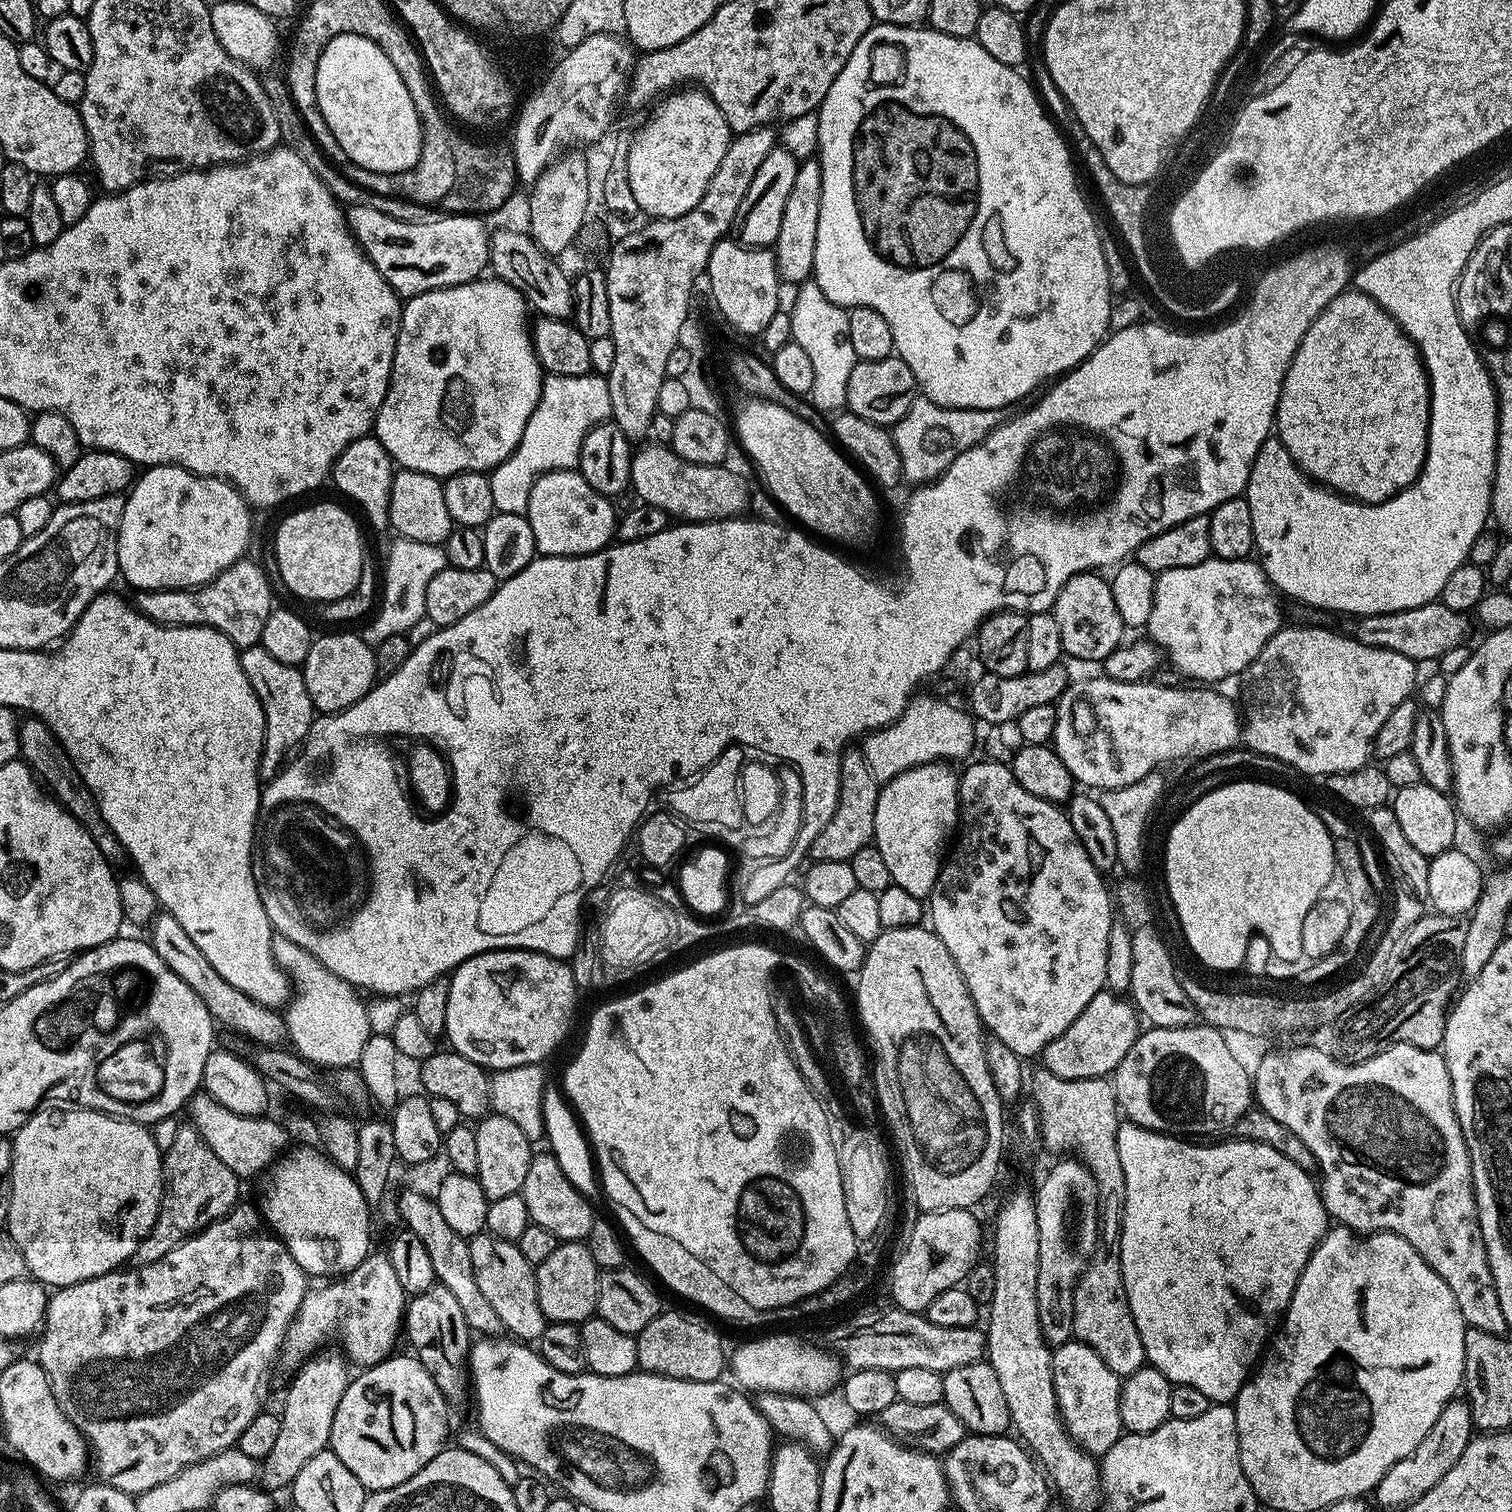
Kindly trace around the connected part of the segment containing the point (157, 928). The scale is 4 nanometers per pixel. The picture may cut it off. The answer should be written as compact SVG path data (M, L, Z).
M167 914L157 915L150 931L152 931L152 938L150 937L152 949L160 955L162 962L166 962L166 966L171 972L178 974L178 978L182 978L182 982L186 982L186 986L190 986L197 992L217 1025L225 1024L230 1031L237 1032L238 1035L245 1036L246 1039L253 1040L256 1044L264 1044L260 1046L268 1050L275 1049L279 1045L276 1043L283 1036L285 1039L286 1032L282 1027L281 1013L254 1003L249 996L242 995L223 980L210 966L210 962L206 962L206 956L202 954L202 950L198 950L198 946L194 946L190 934L186 934L186 930L182 930L178 918Z

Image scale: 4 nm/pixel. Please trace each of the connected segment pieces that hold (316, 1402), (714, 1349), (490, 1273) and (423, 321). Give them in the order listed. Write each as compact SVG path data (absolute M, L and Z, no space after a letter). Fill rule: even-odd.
M297 1373L296 1377L298 1383L295 1393L286 1399L282 1408L282 1427L275 1453L262 1466L262 1484L268 1490L287 1489L302 1470L302 1466L306 1466L306 1462L314 1458L316 1453L323 1452L329 1447L340 1411L340 1400L344 1398L344 1392L348 1389L345 1384L340 1384L340 1388L336 1388L336 1384L328 1384L328 1380L324 1380L320 1388L316 1388L316 1384L308 1380L308 1376Z
M661 1315L640 1333L636 1349L639 1367L654 1376L669 1376L672 1380L715 1385L716 1379L726 1372L726 1348L724 1352L719 1334L696 1320L687 1320L684 1316Z
M481 1234L468 1240L470 1258L474 1266L474 1274L478 1278L478 1286L482 1294L494 1306L498 1318L502 1318L505 1329L517 1341L536 1342L543 1334L546 1321L536 1289L536 1274L533 1265L528 1263L525 1253L516 1249L511 1239ZM516 1335L516 1336L515 1336Z
M477 278L470 281L469 284L459 284L453 288L440 288L438 291L427 292L422 296L409 299L403 305L402 336L404 341L402 350L397 351L396 354L392 382L386 401L387 406L381 408L374 425L376 439L382 442L388 455L400 468L418 470L422 474L441 478L457 476L460 472L487 473L489 470L497 468L520 445L522 434L538 406L540 394L544 391L545 377L542 375L540 359L536 356L536 346L530 331L530 320L528 324L530 308L524 299L524 293L499 278L484 279Z

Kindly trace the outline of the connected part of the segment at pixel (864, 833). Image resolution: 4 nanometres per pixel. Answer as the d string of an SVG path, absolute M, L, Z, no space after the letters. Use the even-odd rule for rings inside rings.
M845 751L840 760L840 805L832 821L822 830L814 843L814 852L820 860L851 861L857 852L865 851L864 844L873 839L876 831L876 807L881 785L868 769L867 762L859 751Z

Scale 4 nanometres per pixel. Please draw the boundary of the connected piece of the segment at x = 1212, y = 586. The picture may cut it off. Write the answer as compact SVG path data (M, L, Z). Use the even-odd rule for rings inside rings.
M1209 558L1204 560L1198 566L1190 566L1189 568L1171 568L1165 572L1159 573L1156 578L1156 601L1154 602L1154 610L1150 614L1150 622L1148 623L1146 632L1150 640L1163 649L1167 659L1172 659L1172 664L1184 676L1193 676L1196 682L1216 682L1212 680L1228 680L1231 676L1236 676L1239 672L1247 673L1252 665L1260 659L1260 652L1264 647L1272 641L1272 636L1282 627L1280 621L1280 604L1276 601L1278 597L1277 589L1274 587L1268 575L1264 573L1263 567L1259 563L1255 564L1255 559L1246 560L1222 560L1219 558Z

